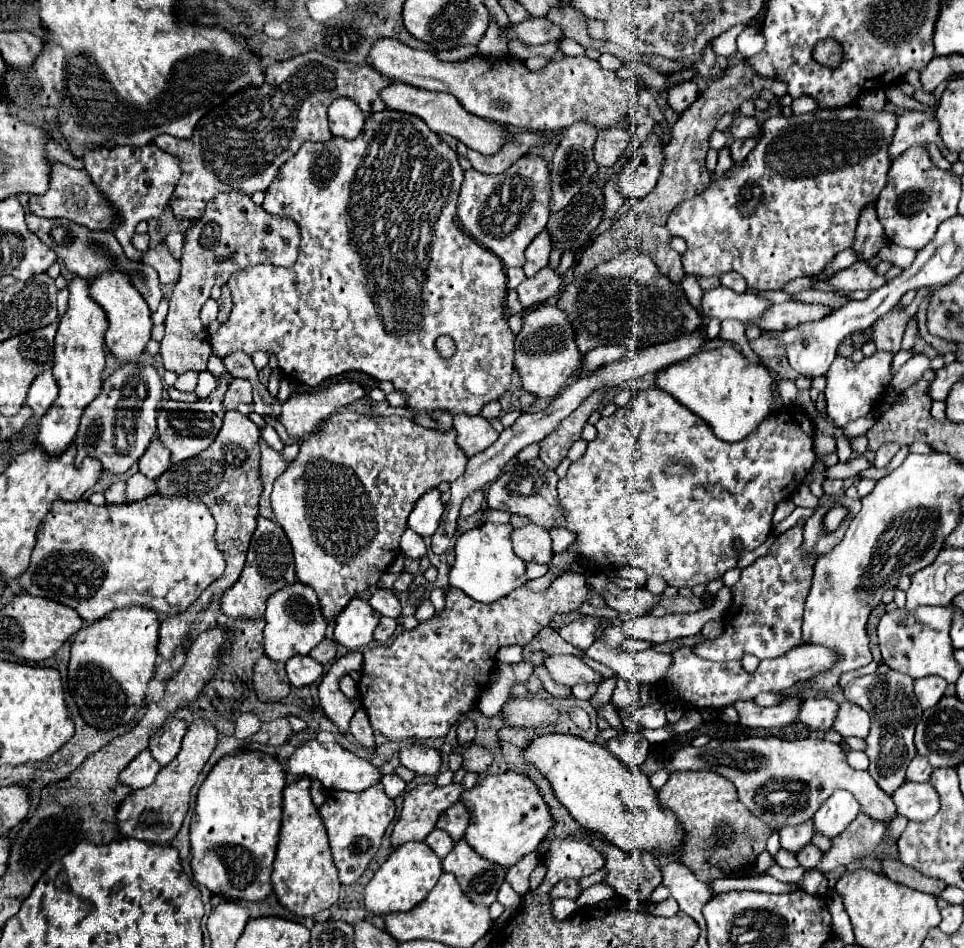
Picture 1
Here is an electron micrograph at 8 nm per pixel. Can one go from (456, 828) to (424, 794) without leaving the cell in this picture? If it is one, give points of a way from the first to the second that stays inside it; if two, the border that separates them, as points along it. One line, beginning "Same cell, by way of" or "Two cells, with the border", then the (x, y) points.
Two cells, with the border (436, 828), (436, 824), (439, 820), (439, 817), (445, 811), (447, 811), (449, 807), (452, 807), (453, 805), (455, 805), (455, 803), (460, 802)

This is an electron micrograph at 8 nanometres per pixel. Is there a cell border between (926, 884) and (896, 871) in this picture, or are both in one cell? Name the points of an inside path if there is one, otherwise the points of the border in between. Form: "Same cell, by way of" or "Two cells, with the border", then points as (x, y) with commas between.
Same cell, by way of (911, 881)

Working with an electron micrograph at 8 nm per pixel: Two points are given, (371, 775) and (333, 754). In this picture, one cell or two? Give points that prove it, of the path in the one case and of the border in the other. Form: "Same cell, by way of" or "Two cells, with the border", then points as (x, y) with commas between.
Same cell, by way of (357, 768)

